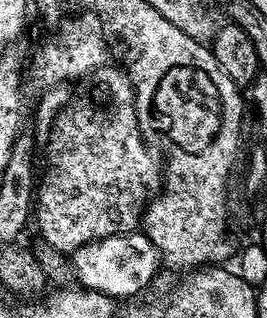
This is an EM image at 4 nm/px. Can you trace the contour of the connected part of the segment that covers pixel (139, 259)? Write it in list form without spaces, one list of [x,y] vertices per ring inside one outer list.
[[[140,230],[120,232],[117,236],[90,242],[76,252],[71,253],[70,259],[75,272],[75,279],[83,287],[89,288],[90,290],[98,290],[113,298],[138,295],[155,278],[156,271],[161,271],[162,268],[162,261],[158,250],[154,246],[154,242],[150,242],[150,238],[145,236],[143,231]]]

